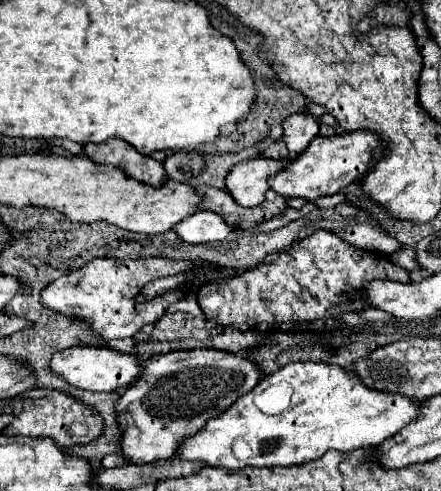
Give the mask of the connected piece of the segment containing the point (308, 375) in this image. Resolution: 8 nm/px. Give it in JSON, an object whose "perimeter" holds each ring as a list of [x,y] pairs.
{"perimeter":[[[305,361],[305,363],[287,363],[285,367],[281,367],[279,371],[263,377],[253,391],[249,391],[247,395],[243,395],[241,399],[237,399],[237,403],[233,403],[233,407],[225,409],[219,417],[209,419],[209,423],[197,431],[197,435],[191,435],[189,439],[185,439],[185,443],[181,443],[181,451],[177,451],[179,459],[185,461],[197,461],[203,467],[221,467],[221,469],[245,469],[245,467],[277,467],[277,465],[299,465],[299,463],[307,463],[313,459],[319,459],[321,455],[325,455],[329,449],[337,449],[337,451],[353,451],[353,449],[367,449],[367,447],[375,447],[379,443],[383,443],[387,437],[393,437],[395,433],[399,433],[403,427],[407,427],[419,413],[419,401],[407,399],[403,395],[389,395],[389,393],[379,393],[373,389],[367,389],[355,375],[351,375],[349,371],[335,367],[335,365],[325,365],[325,363],[313,363],[313,361]]]}

